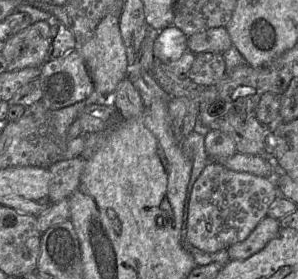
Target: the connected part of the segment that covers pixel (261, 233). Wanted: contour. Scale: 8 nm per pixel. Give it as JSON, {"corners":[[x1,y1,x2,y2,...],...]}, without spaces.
{"corners":[[266,216,242,242,231,245,227,251,231,260,242,260,262,250,281,230,280,220]]}

